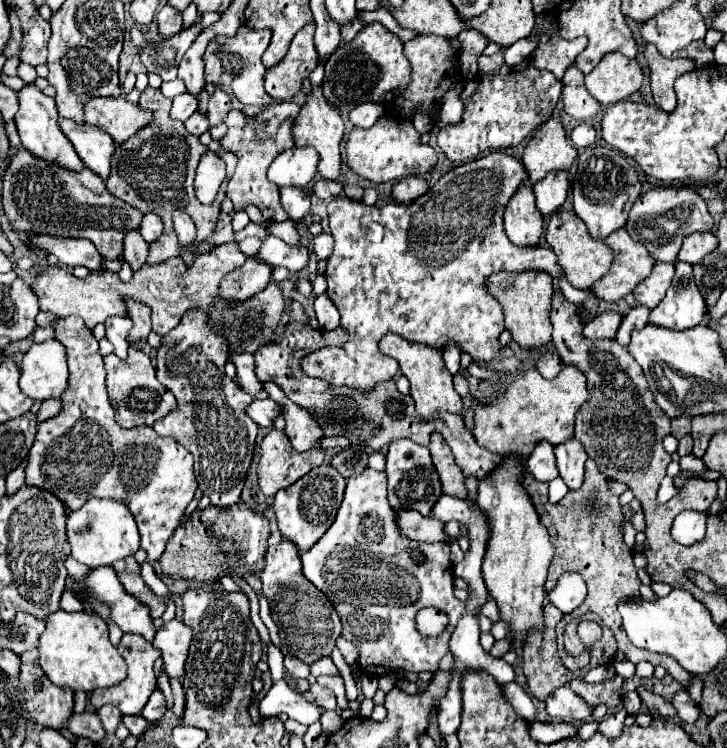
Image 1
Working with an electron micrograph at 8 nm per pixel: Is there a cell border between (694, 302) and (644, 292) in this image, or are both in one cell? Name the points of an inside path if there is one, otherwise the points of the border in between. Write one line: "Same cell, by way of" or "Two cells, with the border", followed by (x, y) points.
Two cells, with the border (652, 308), (657, 307), (658, 303), (664, 298), (675, 273), (674, 264)

